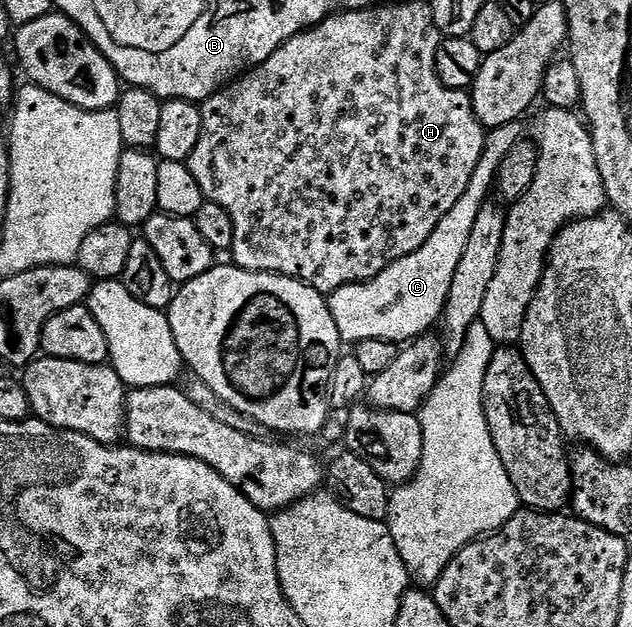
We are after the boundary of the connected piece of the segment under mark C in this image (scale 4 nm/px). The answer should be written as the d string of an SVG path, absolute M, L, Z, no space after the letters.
M509 122L493 127L487 133L482 159L480 164L476 164L476 172L472 172L468 192L464 192L464 196L456 200L456 208L452 208L452 212L448 212L448 216L436 224L436 232L428 236L423 246L384 268L384 272L372 280L348 284L329 295L332 320L336 320L343 343L388 340L405 344L435 329L446 307L452 276L456 276L456 264L460 264L460 256L464 256L464 244L468 244L476 212L480 212L482 205L491 197L504 156L508 156L508 152L512 152L512 148L523 137L520 127L518 122Z

